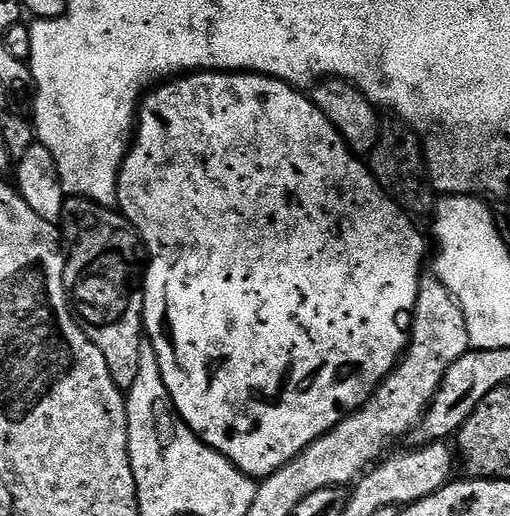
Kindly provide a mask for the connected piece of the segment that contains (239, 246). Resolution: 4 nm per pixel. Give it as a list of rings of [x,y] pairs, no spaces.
[[[192,72],[179,75],[177,78],[167,79],[146,93],[140,101],[138,115],[136,117],[136,131],[132,136],[132,143],[126,153],[126,159],[122,161],[122,169],[118,171],[118,198],[117,207],[123,216],[133,224],[138,235],[142,237],[145,251],[148,253],[148,263],[144,268],[144,310],[142,322],[145,335],[152,342],[156,350],[156,358],[160,362],[160,374],[164,378],[164,386],[168,386],[168,394],[174,403],[174,409],[182,417],[182,421],[192,429],[202,441],[214,448],[224,458],[228,458],[241,472],[251,478],[265,478],[271,476],[276,470],[283,468],[292,458],[296,458],[312,442],[316,442],[325,432],[331,432],[345,416],[350,416],[357,408],[363,408],[370,401],[371,394],[382,385],[389,372],[394,371],[406,345],[410,343],[411,313],[416,306],[418,286],[423,279],[422,259],[426,256],[426,240],[414,229],[415,221],[407,213],[403,212],[374,180],[369,167],[362,164],[357,155],[351,152],[342,136],[320,114],[320,110],[314,104],[309,95],[303,94],[293,84],[285,84],[282,80],[274,80],[270,76],[259,76],[257,72]]]

